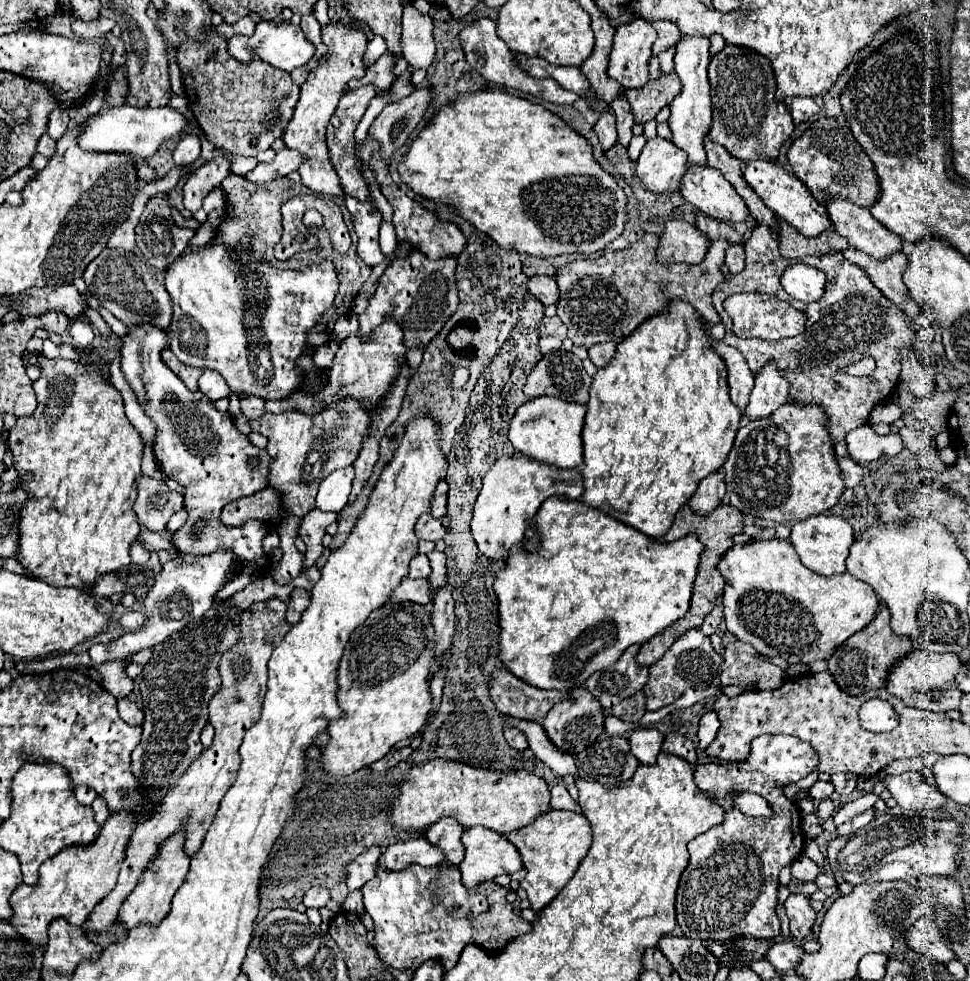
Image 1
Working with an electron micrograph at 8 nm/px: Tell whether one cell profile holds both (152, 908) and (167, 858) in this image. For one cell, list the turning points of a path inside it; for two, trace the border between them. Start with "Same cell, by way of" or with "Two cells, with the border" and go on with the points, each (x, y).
Same cell, by way of (163, 884)

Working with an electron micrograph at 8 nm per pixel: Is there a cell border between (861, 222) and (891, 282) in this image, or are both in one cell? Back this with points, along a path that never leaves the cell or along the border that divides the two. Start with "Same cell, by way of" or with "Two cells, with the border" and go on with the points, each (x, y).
Two cells, with the border (850, 247), (861, 250), (861, 252), (880, 261), (885, 261), (893, 254), (903, 251)

